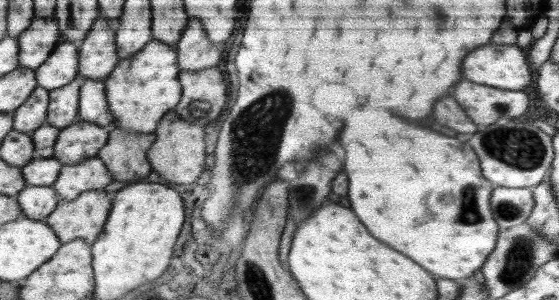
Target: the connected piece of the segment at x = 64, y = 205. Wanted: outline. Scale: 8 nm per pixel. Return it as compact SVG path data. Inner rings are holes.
M99 189L82 192L77 199L61 199L58 207L49 216L46 216L46 224L55 224L54 232L56 236L63 236L63 244L75 239L85 239L92 245L99 234L103 233L115 195L116 193L107 193L104 189Z

